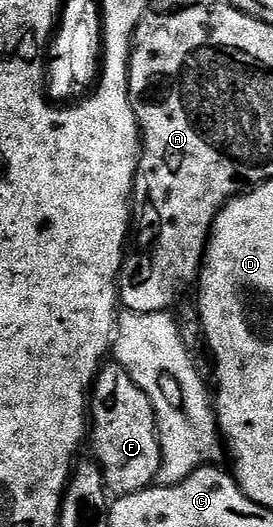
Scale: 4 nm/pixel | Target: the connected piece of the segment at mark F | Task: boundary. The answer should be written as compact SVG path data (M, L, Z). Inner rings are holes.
M106 362L98 369L97 376L94 377L93 385L90 389L88 397L88 448L92 453L93 459L96 461L99 468L102 469L102 477L106 483L107 493L113 494L115 497L127 496L128 494L134 494L140 490L151 487L158 479L158 471L162 465L162 447L158 441L158 419L156 414L152 410L152 402L148 398L148 394L144 394L144 390L140 390L140 386L136 386L136 382L132 382L132 378L127 374L124 369L116 362Z

